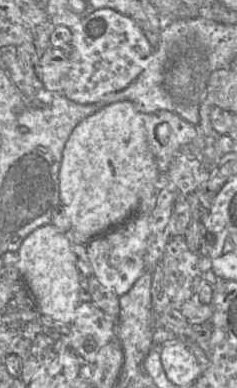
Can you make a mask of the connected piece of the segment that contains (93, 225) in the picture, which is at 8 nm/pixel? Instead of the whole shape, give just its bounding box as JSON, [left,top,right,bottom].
[60,100,159,245]

